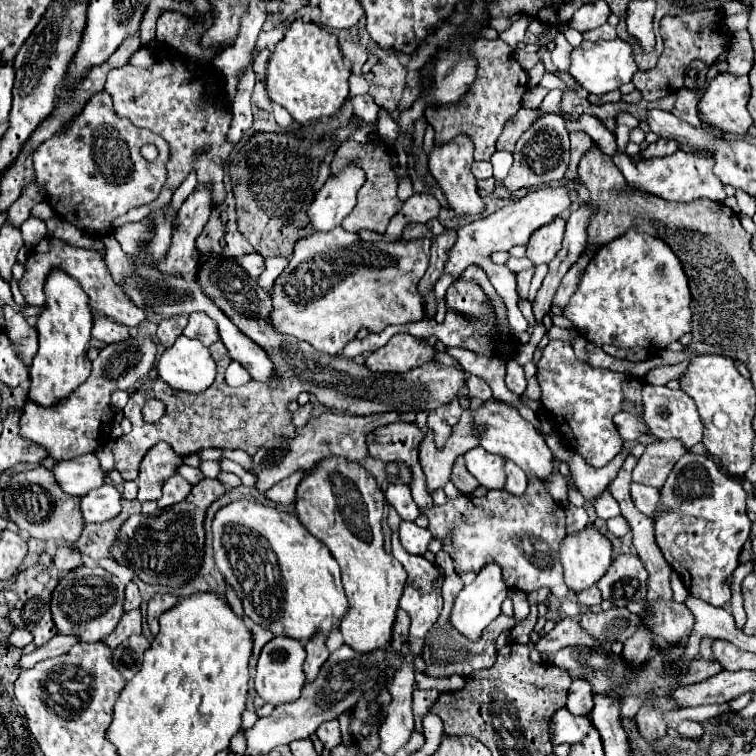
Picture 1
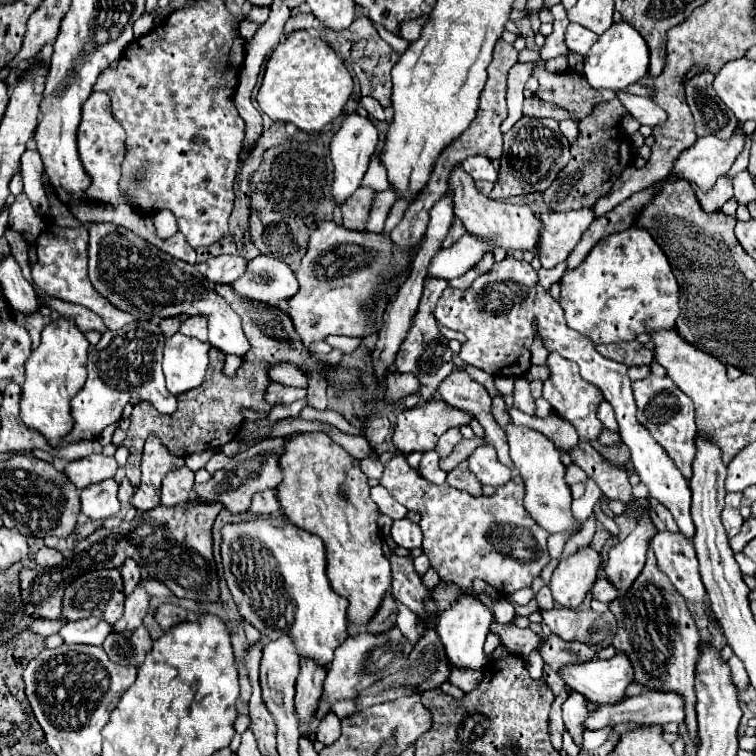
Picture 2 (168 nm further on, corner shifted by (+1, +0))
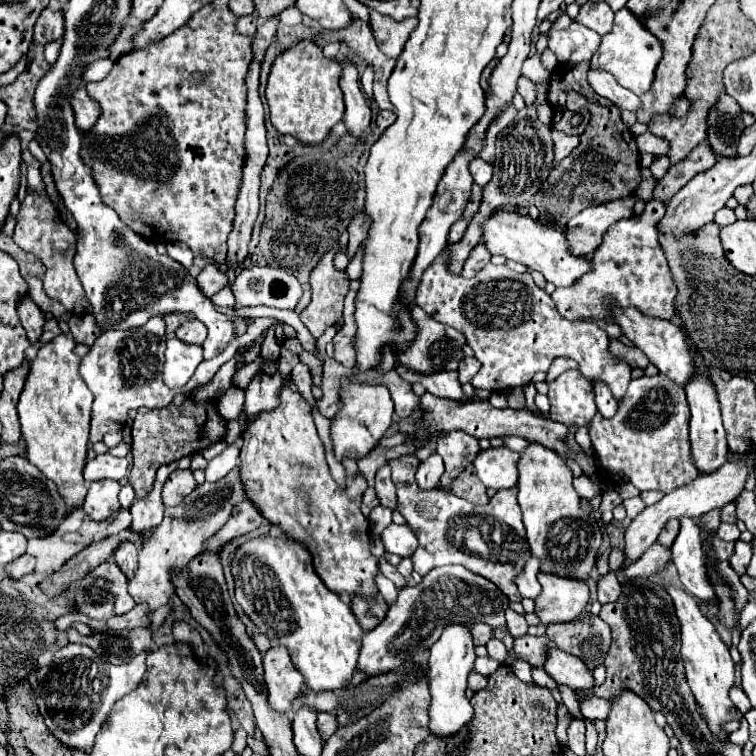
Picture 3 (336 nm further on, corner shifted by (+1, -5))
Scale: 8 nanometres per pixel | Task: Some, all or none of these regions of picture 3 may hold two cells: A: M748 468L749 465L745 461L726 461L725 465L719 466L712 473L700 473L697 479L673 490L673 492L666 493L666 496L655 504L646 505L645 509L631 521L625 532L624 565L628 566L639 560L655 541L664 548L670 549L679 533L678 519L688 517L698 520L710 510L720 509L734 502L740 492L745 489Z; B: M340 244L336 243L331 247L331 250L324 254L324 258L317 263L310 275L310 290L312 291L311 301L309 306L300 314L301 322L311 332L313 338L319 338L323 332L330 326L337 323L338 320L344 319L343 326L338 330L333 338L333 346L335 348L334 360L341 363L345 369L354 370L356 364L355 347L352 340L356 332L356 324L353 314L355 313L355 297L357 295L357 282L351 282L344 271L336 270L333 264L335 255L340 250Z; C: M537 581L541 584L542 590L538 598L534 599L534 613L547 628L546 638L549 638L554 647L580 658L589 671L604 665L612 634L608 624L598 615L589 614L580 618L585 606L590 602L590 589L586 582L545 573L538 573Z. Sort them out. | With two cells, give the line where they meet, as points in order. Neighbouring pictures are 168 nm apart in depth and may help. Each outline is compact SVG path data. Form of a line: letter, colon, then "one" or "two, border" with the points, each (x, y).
A: two, border (677, 519), (669, 519), (656, 537), (656, 540)
B: two, border (349, 284), (347, 293), (343, 298), (342, 318)
C: two, border (580, 618), (560, 623), (549, 623), (546, 626)

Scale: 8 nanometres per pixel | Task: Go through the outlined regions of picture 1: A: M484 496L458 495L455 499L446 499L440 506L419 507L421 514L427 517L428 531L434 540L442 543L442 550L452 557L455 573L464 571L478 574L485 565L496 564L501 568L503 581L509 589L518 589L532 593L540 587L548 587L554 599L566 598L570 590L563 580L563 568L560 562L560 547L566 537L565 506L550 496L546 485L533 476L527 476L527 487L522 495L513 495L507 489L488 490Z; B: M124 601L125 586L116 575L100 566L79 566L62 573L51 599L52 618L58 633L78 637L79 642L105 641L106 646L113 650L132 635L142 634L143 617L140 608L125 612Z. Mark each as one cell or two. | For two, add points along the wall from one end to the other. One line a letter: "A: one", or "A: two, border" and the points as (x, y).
A: one
B: two, border (125, 612), (120, 617), (116, 627), (102, 640)

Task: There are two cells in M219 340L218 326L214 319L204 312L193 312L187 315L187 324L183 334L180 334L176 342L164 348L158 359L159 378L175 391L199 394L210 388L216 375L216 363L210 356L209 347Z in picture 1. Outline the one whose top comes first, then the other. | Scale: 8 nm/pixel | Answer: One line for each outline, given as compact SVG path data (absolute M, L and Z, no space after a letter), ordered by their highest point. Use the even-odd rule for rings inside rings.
M193 312L187 315L183 335L190 339L198 339L205 347L211 347L219 340L217 324L204 312Z
M180 334L172 346L164 348L160 359L158 359L159 378L162 378L175 391L202 393L210 388L217 373L216 363L210 354L209 347L202 345L198 339L190 339Z

